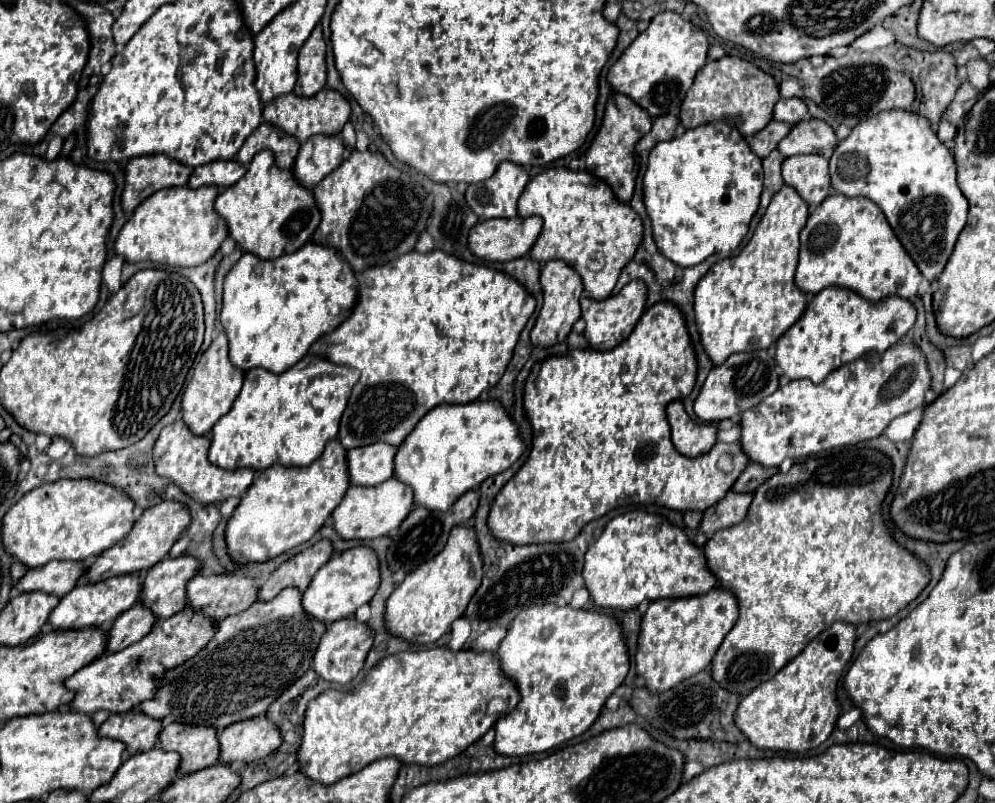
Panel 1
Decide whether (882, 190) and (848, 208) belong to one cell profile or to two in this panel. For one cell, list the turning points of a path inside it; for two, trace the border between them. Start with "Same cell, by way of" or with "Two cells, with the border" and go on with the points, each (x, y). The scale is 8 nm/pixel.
Two cells, with the border (831, 193), (841, 194), (850, 198), (861, 196), (871, 199), (873, 203), (879, 205), (891, 229), (901, 242)

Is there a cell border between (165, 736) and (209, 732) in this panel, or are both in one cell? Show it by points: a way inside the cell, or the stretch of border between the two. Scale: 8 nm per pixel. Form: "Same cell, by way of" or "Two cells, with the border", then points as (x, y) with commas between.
Same cell, by way of (167, 737)

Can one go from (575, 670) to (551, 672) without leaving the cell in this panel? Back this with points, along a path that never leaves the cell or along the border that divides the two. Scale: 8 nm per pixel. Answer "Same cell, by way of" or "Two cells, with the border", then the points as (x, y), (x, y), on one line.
Same cell, by way of (562, 672)

